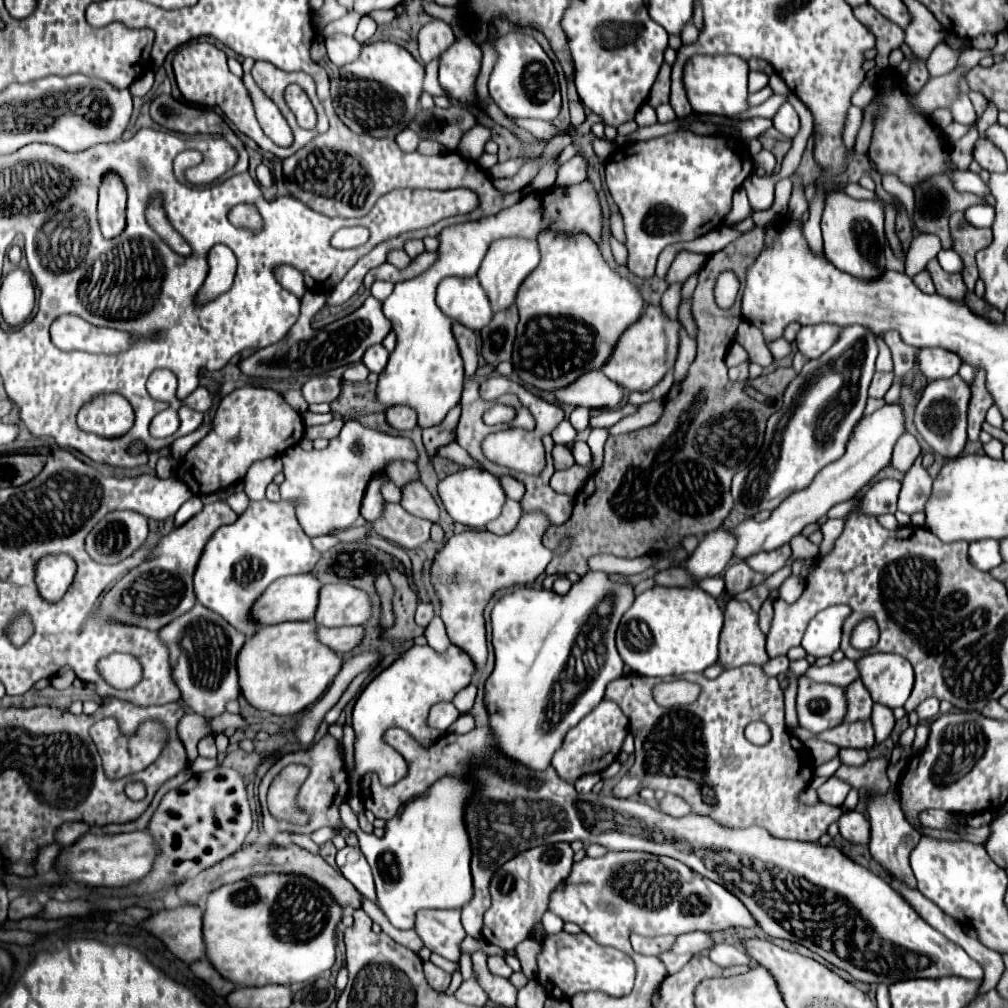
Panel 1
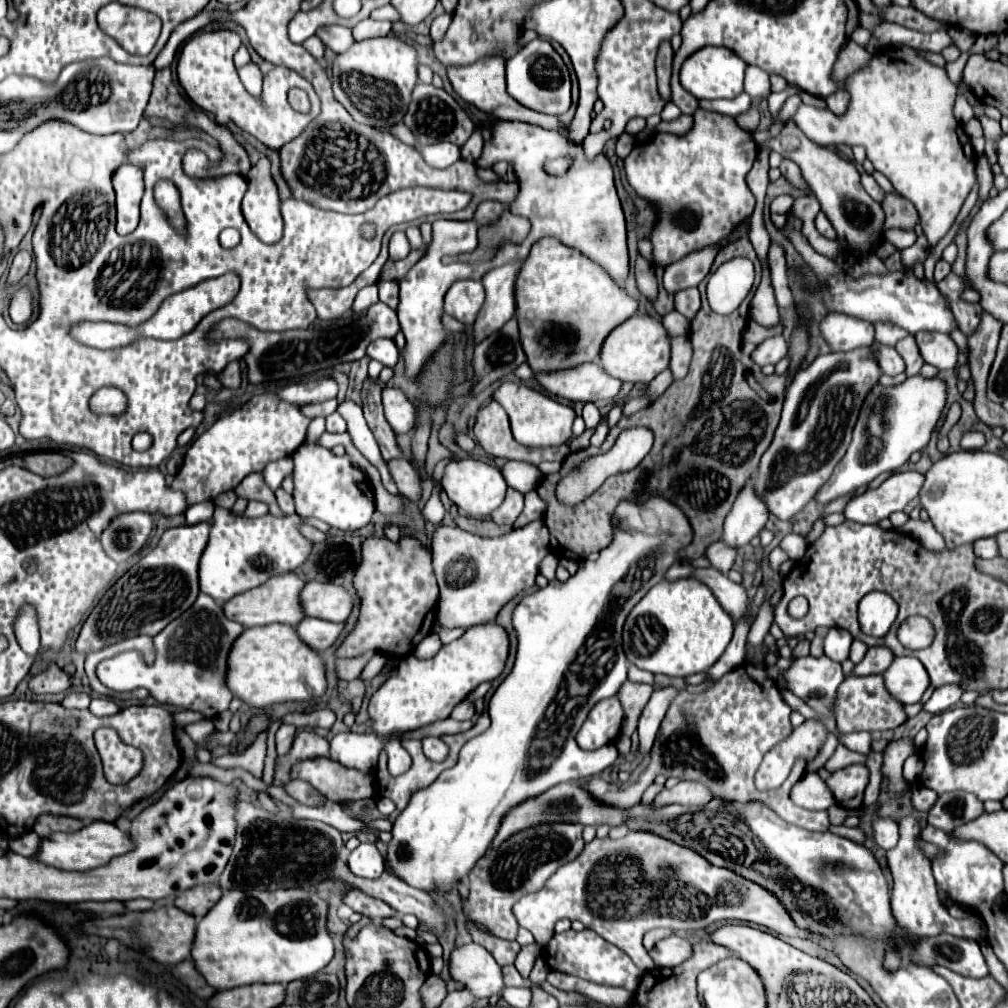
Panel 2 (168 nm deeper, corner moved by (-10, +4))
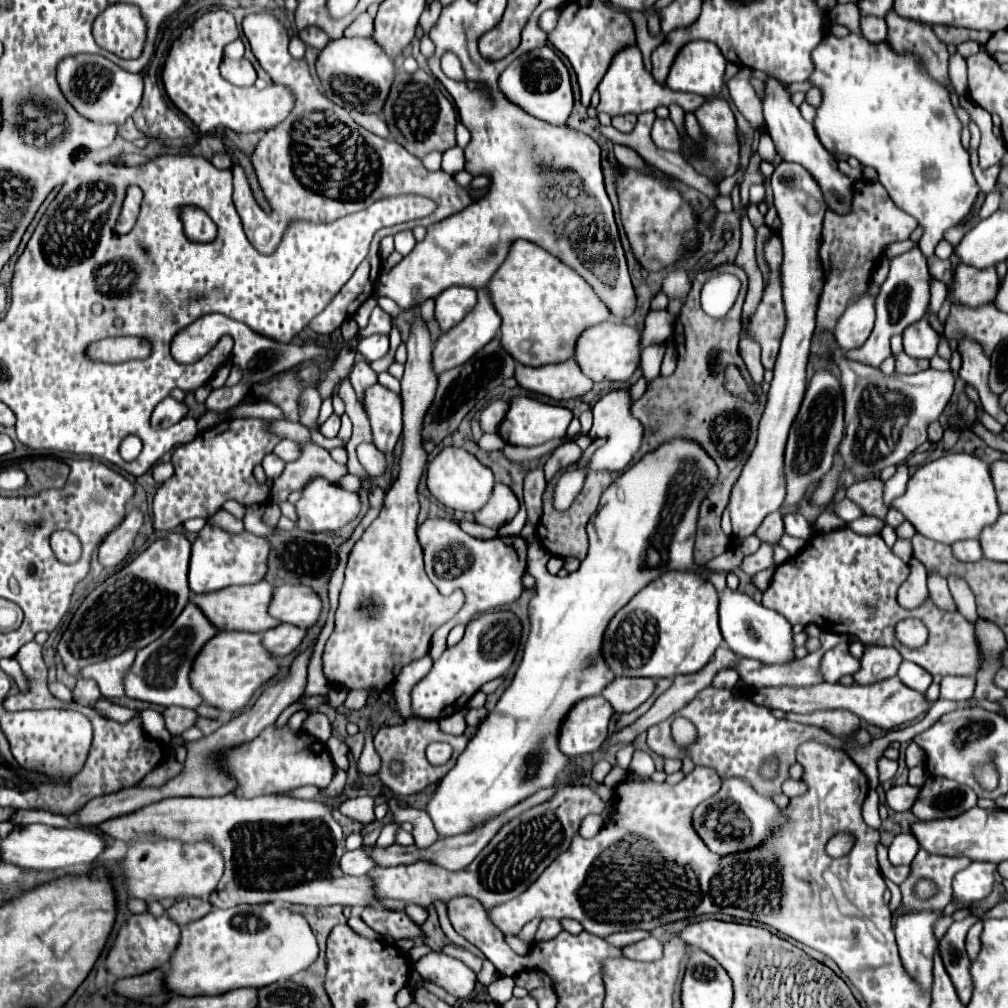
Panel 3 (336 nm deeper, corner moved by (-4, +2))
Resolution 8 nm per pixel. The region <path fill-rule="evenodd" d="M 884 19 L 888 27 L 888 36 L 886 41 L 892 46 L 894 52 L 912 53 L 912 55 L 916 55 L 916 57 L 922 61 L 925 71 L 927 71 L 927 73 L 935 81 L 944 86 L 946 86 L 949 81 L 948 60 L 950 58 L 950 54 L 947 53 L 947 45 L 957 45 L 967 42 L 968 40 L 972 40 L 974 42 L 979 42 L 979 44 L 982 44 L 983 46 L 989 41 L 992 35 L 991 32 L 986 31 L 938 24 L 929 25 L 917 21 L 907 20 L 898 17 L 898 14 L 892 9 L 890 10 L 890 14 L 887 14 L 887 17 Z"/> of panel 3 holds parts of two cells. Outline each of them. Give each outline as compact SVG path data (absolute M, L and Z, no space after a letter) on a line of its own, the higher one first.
M892 9L884 19L888 27L886 41L894 52L916 55L925 71L946 86L950 54L947 53L947 45L935 37L932 25L898 17Z
M938 24L932 25L932 29L933 33L935 33L935 37L939 38L939 41L945 43L945 45L957 45L972 40L979 42L979 44L983 46L989 41L992 35L991 32Z

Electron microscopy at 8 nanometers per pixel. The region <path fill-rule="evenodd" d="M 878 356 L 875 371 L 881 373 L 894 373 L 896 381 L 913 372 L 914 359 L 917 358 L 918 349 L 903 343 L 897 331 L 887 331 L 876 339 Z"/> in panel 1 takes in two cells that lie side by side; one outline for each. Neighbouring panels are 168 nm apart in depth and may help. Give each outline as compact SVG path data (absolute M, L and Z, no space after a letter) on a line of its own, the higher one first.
M887 331L881 337L892 354L895 380L901 381L906 374L915 370L914 359L917 358L918 349L903 343L897 331Z
M881 336L877 337L876 342L878 345L878 356L876 358L875 371L881 373L893 373L894 365L892 354L887 347L887 344L885 344L885 341L883 341Z

